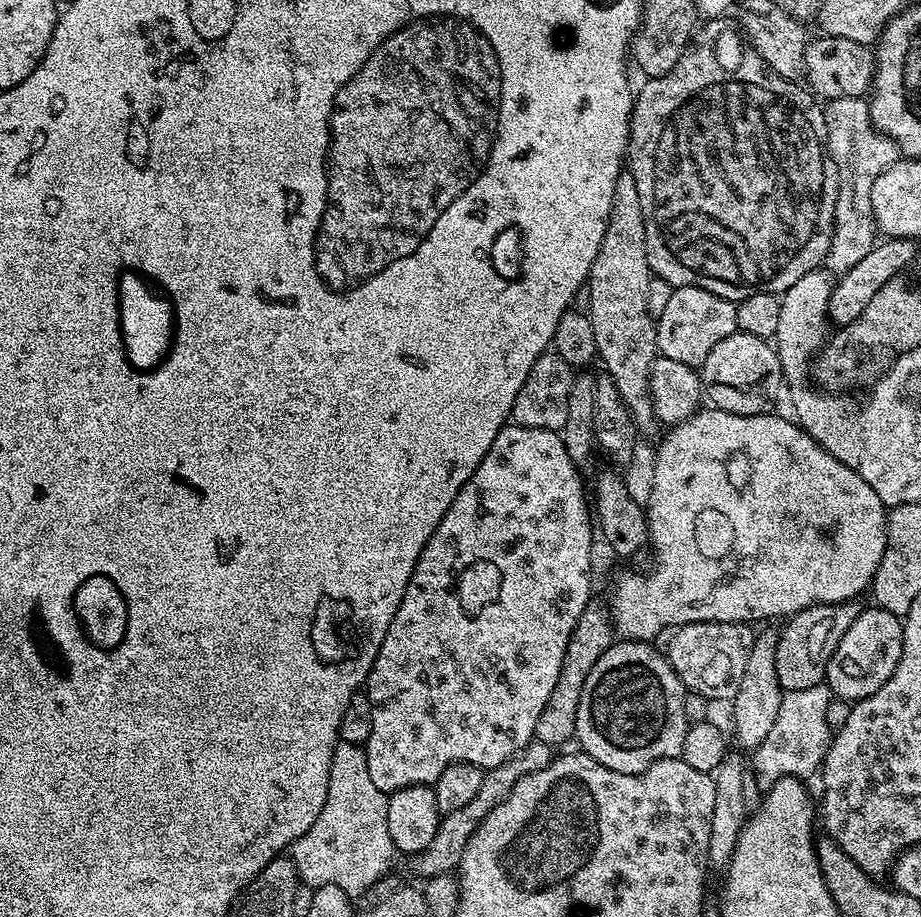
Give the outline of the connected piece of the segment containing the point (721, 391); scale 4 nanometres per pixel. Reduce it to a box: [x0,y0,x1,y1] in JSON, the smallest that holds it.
[698,330,785,416]

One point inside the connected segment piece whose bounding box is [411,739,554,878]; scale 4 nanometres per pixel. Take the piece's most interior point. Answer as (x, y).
(443, 856)

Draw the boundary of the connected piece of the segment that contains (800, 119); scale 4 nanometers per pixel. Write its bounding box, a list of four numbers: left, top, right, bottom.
[626,18,836,302]

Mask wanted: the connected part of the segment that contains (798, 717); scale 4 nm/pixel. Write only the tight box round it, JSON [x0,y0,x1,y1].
[750,683,834,790]

